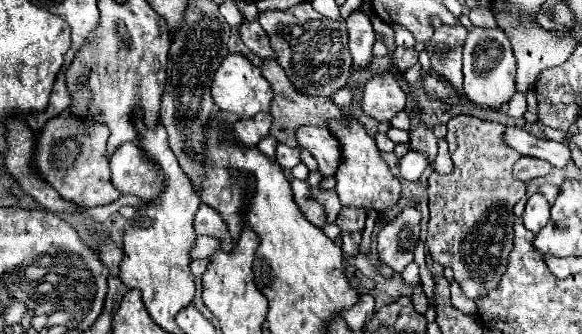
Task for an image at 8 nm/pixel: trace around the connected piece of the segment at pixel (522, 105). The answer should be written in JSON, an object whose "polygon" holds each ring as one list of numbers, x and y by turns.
{"polygon":[[516,94,508,104,508,116,514,120,520,120,524,112,526,112,526,98,522,98,522,94]]}

